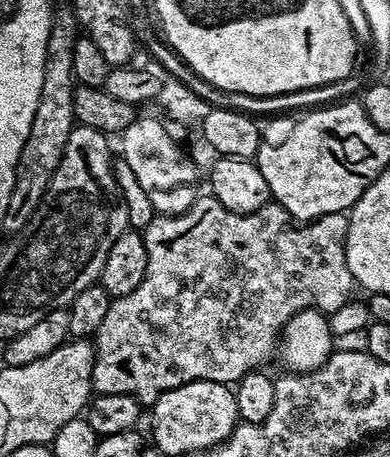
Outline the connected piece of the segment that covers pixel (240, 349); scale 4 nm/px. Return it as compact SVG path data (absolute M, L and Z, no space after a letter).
M206 193L203 194L198 200L194 202L184 213L179 215L160 215L155 214L154 220L149 223L142 231L142 240L144 241L144 249L148 249L148 273L144 273L144 281L140 281L140 285L136 285L136 289L132 289L132 293L128 293L124 297L119 299L111 298L108 305L108 313L104 317L104 322L100 324L100 329L92 337L94 345L94 368L92 369L92 381L94 382L94 391L99 395L104 393L128 393L129 395L135 395L138 402L143 405L152 405L158 400L164 393L168 393L172 389L176 389L180 385L188 385L189 383L195 383L203 379L204 381L212 381L213 383L224 383L227 385L237 384L238 380L244 378L244 376L252 370L261 368L262 362L266 358L275 354L278 346L279 339L282 338L282 330L286 328L286 322L295 315L298 311L320 311L323 313L331 313L330 311L338 311L346 302L350 299L350 294L356 291L356 284L352 273L348 269L348 257L346 256L346 234L348 233L348 225L350 224L349 218L343 212L337 211L331 215L325 215L319 219L312 219L309 221L295 221L290 214L288 214L279 203L269 202L264 204L260 209L256 209L256 213L248 213L247 215L237 215L232 213L228 209L224 209L224 205L220 205L220 201L216 201L214 196Z

